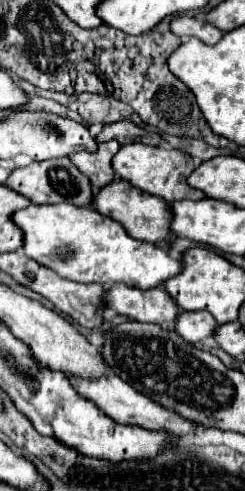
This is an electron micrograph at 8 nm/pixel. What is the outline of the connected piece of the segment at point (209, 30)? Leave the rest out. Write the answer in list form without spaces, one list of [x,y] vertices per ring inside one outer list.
[[[174,16],[170,20],[170,30],[172,30],[172,34],[176,34],[180,38],[196,36],[198,40],[202,40],[206,44],[214,44],[222,38],[222,32],[218,28],[210,26],[204,20],[198,20],[194,16]]]

